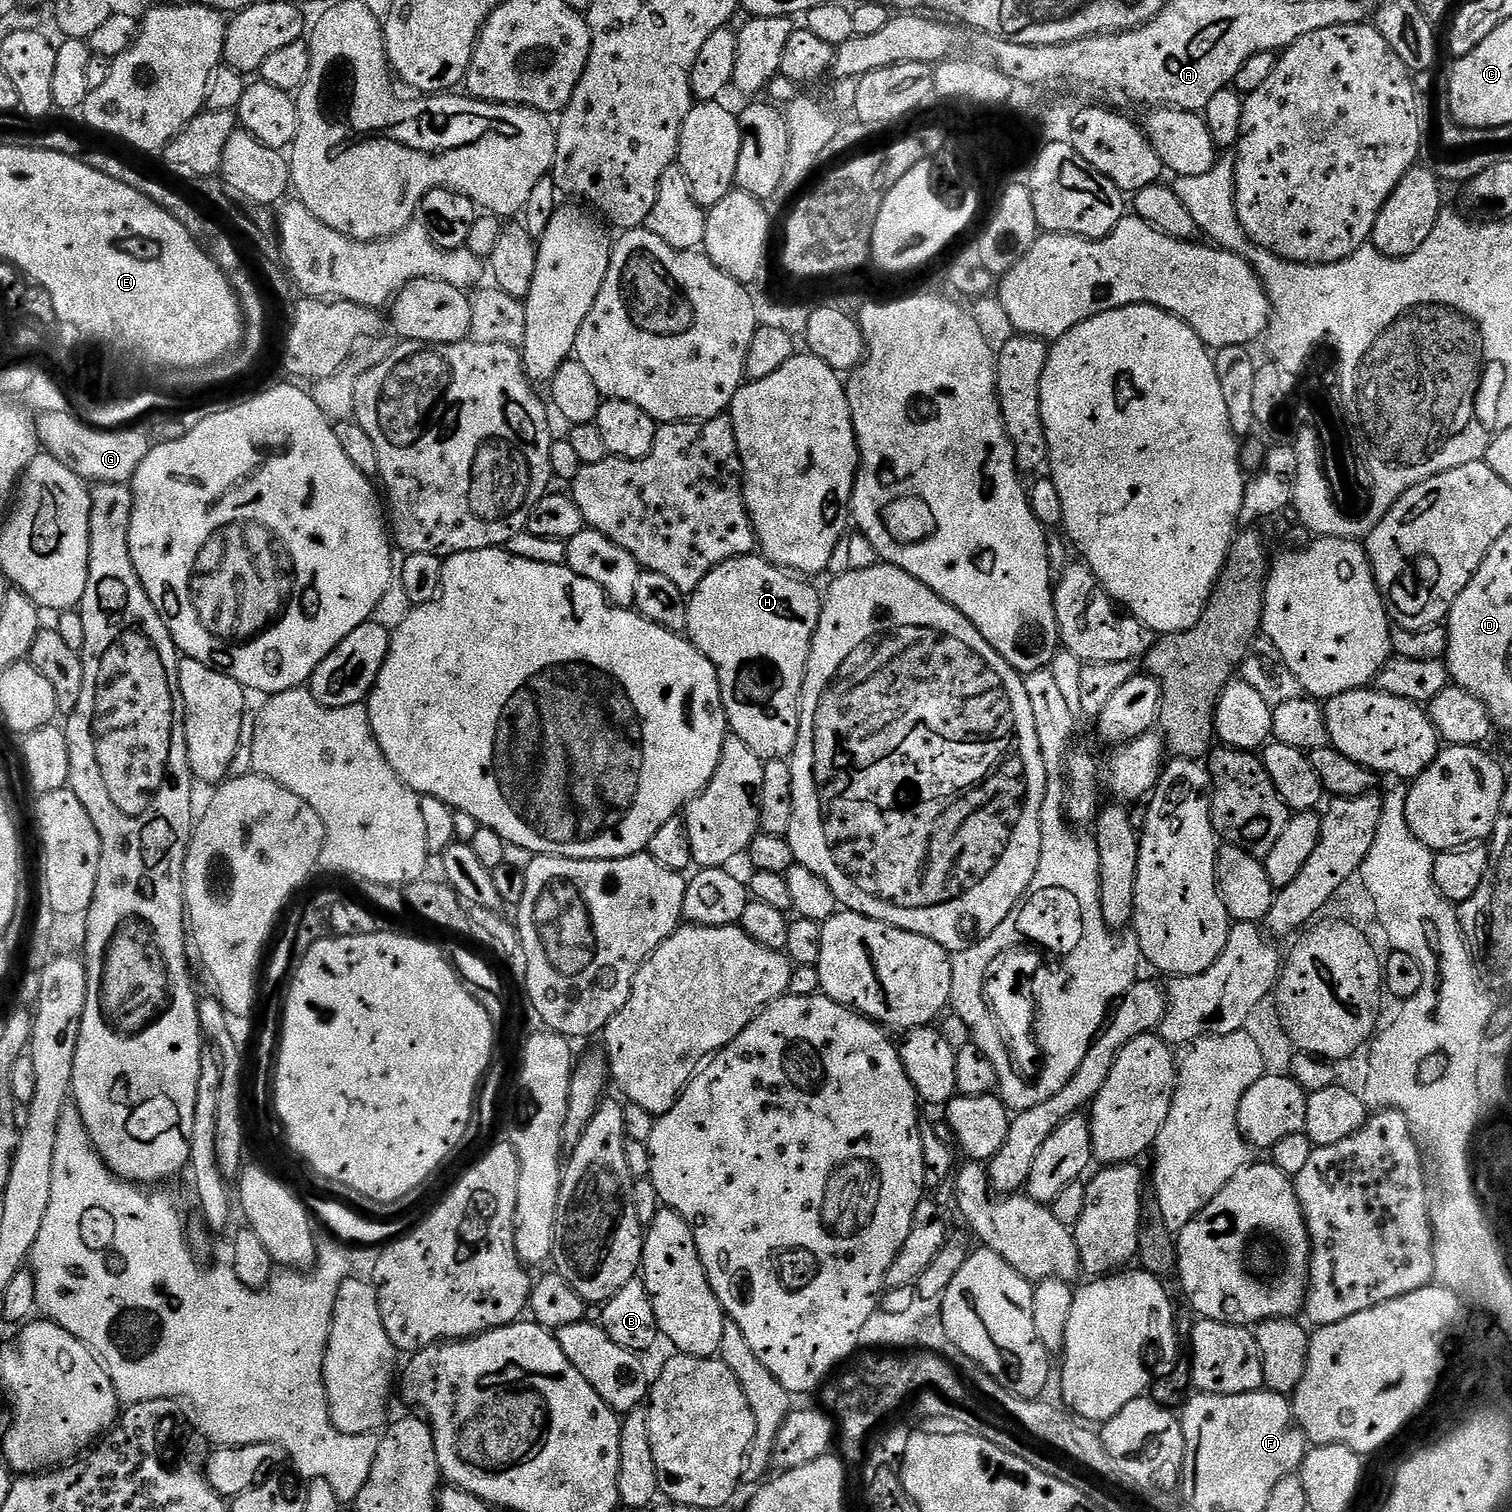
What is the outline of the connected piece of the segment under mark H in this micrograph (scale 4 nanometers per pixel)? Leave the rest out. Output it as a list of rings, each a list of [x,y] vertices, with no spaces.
[[[753,554],[722,562],[688,596],[687,639],[716,668],[731,735],[742,738],[762,761],[788,760],[798,738],[800,695],[822,603],[821,593],[812,584]]]

